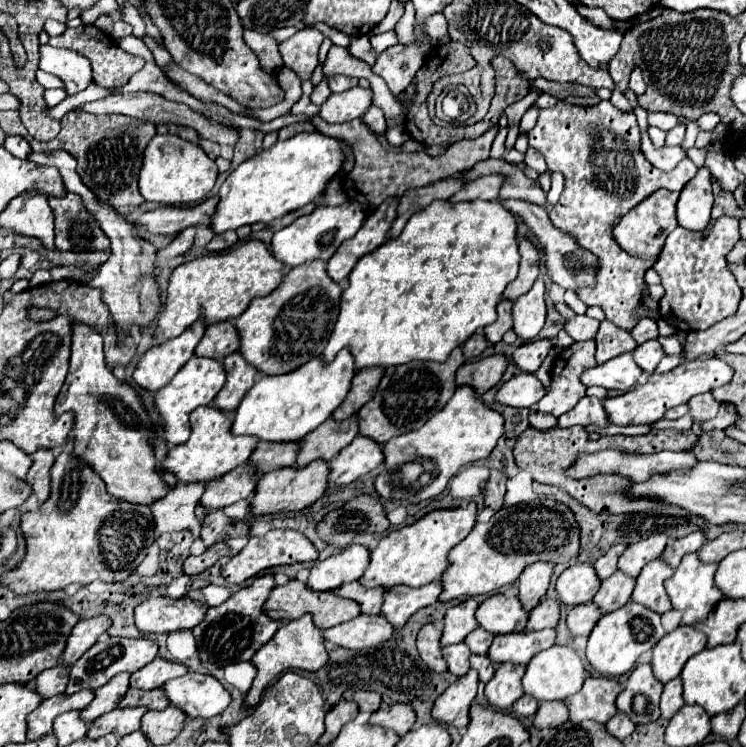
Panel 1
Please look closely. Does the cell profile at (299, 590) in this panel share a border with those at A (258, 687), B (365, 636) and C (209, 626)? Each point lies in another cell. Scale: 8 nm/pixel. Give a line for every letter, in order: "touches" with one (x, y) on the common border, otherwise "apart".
A: touches (302, 616)
B: touches (342, 622)
C: touches (263, 610)

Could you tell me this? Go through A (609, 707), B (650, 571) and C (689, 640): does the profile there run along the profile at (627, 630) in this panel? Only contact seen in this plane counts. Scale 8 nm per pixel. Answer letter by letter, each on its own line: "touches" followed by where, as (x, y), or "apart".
A: touches (609, 676)
B: touches (645, 606)
C: touches (658, 640)

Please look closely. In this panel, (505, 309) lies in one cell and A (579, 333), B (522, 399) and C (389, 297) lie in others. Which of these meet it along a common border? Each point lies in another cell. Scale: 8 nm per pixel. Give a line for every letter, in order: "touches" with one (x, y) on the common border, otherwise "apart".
A: apart
B: apart
C: touches (496, 315)

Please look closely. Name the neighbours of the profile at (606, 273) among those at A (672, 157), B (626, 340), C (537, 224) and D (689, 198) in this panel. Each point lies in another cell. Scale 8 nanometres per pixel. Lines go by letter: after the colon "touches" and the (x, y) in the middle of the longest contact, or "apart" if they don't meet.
A: touches (645, 157)
B: touches (617, 325)
C: touches (579, 248)
D: touches (690, 180)

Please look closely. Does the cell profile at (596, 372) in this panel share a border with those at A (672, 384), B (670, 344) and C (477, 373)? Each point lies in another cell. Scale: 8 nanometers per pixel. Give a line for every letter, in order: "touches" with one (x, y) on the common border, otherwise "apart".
A: touches (632, 388)
B: apart
C: apart

